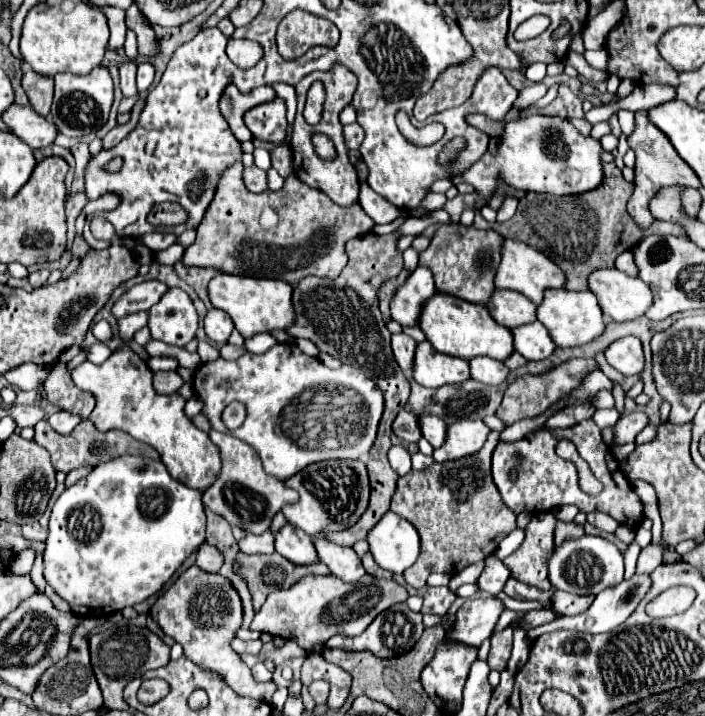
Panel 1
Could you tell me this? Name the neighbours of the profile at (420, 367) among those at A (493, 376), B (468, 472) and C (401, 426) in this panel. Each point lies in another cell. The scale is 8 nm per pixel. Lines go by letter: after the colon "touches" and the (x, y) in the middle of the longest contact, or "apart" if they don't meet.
A: touches (469, 369)
B: apart
C: apart

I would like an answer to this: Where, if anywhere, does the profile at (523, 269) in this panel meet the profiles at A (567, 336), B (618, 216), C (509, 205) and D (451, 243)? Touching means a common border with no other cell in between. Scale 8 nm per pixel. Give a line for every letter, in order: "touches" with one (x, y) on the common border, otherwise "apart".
A: touches (546, 290)
B: touches (544, 253)
C: apart
D: touches (499, 265)

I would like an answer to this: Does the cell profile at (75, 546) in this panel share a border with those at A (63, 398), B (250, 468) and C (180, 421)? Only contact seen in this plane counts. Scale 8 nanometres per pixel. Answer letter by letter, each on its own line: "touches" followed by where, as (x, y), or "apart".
A: apart
B: touches (202, 500)
C: touches (178, 480)

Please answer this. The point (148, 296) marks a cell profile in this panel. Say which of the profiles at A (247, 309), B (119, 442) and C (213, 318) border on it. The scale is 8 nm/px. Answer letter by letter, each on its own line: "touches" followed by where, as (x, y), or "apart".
A: apart
B: apart
C: apart

